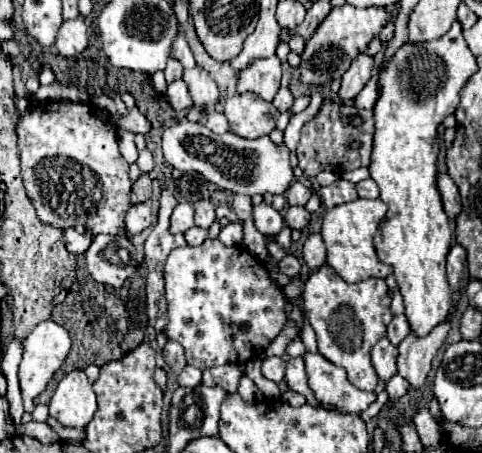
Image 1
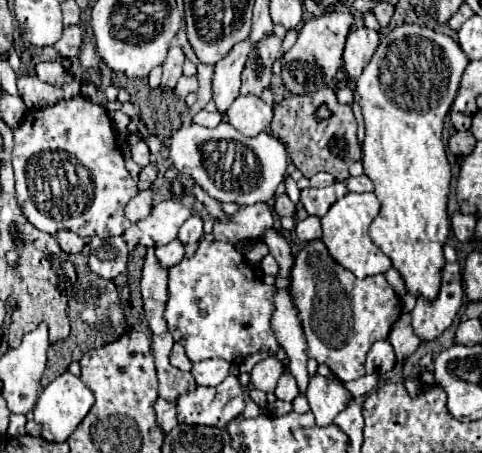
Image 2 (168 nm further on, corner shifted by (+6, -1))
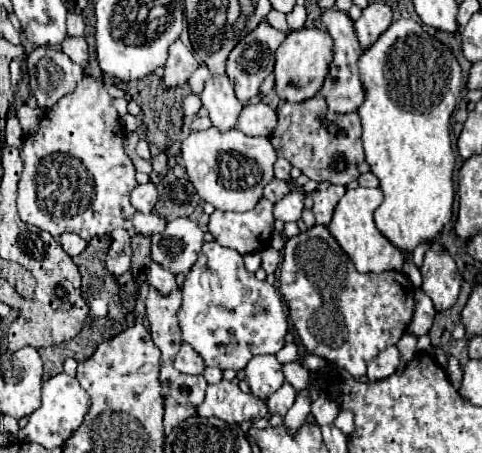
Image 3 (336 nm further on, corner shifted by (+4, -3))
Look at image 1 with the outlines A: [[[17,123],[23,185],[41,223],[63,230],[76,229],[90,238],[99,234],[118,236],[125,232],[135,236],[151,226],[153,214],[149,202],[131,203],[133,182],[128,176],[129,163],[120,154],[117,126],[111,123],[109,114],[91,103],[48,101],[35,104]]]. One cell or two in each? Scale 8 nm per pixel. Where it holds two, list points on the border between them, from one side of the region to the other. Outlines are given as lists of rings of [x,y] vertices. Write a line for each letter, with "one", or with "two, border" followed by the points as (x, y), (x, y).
A: two, border (132, 204), (124, 215), (124, 225), (127, 231)

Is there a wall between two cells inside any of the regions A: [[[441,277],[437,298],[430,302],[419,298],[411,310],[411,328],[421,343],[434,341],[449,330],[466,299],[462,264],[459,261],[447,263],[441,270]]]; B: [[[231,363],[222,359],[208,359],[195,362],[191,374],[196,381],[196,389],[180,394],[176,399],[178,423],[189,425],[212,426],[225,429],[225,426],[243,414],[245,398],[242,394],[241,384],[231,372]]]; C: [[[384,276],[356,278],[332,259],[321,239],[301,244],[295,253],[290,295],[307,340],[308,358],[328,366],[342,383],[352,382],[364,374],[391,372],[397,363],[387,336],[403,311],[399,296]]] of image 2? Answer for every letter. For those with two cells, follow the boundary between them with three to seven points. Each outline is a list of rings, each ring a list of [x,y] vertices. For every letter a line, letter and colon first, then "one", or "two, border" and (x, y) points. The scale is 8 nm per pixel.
A: one
B: two, border (230, 374), (216, 385), (197, 386)
C: two, border (386, 339), (378, 339), (367, 350), (364, 361), (365, 373)

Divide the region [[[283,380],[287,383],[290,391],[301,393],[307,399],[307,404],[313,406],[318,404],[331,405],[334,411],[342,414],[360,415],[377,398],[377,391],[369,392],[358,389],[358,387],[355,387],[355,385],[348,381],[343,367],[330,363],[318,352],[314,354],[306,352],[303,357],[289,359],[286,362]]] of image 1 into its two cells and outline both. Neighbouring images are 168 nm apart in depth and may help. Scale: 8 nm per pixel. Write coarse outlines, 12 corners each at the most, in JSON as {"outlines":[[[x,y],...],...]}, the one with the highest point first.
{"outlines":[[[320,353],[303,358],[320,405],[360,415],[377,391],[358,389]],[[303,357],[286,362],[283,380],[307,404],[319,404],[308,386]]]}

